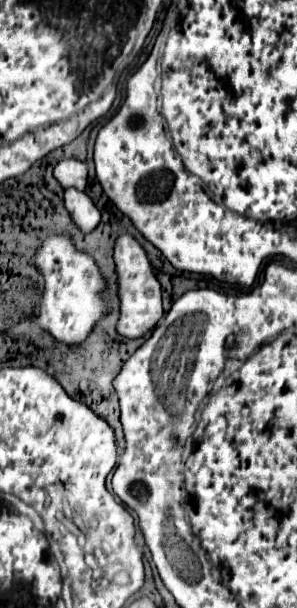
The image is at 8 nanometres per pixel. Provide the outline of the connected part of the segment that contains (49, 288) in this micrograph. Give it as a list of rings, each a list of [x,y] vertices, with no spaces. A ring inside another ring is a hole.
[[[50,235],[34,255],[34,265],[44,275],[44,295],[40,307],[40,325],[52,333],[58,341],[80,343],[104,317],[106,303],[102,301],[102,291],[106,279],[100,275],[94,259],[74,247],[68,235]]]

